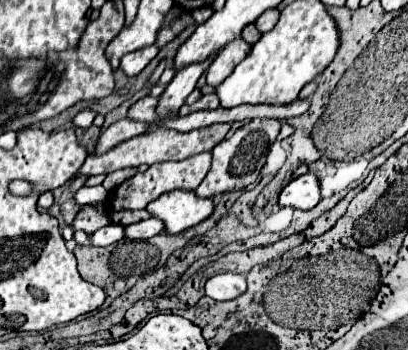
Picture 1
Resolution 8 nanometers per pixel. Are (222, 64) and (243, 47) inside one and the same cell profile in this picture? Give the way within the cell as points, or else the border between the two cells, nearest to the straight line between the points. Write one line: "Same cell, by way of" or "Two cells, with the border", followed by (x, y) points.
Same cell, by way of (230, 51)

